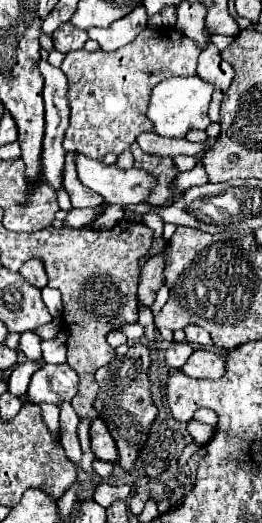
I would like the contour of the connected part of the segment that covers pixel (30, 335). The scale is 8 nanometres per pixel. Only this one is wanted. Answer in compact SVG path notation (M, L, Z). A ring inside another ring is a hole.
M26 331L20 337L20 351L24 351L28 359L40 359L42 357L40 343L42 343L42 337L36 337L34 331Z

